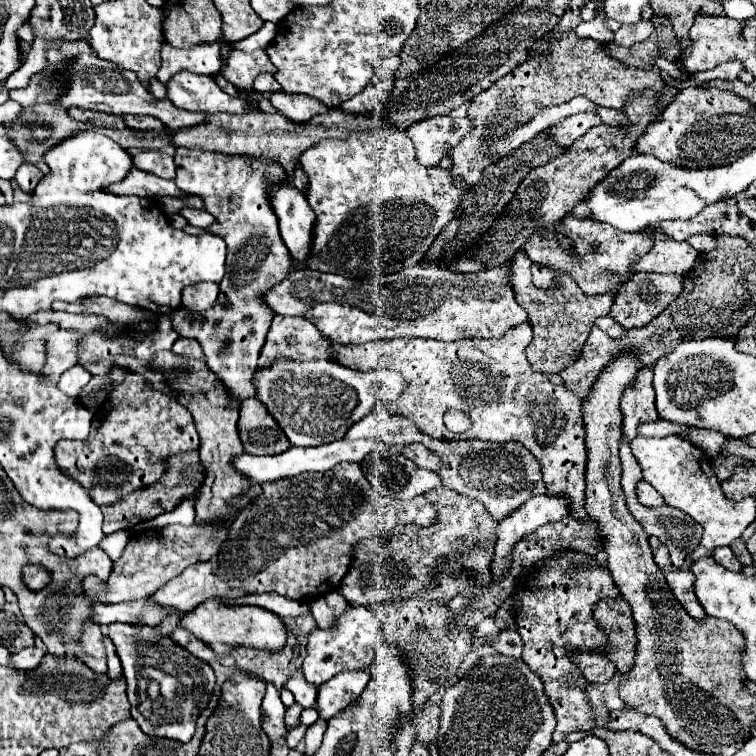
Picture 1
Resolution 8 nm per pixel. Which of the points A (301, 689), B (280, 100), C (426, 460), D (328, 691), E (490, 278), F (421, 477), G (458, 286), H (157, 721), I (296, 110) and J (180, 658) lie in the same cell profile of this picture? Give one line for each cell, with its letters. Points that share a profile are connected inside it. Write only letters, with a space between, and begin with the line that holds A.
A
B I
C
D
E G
F
H J

